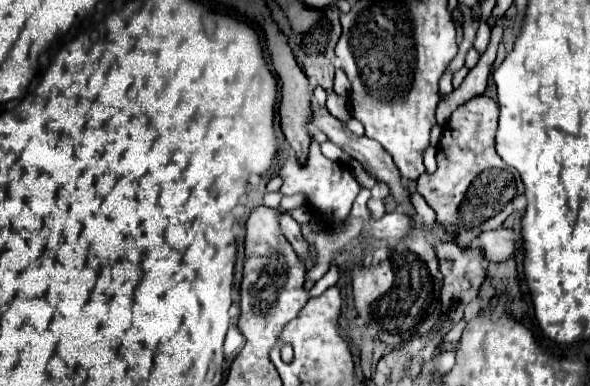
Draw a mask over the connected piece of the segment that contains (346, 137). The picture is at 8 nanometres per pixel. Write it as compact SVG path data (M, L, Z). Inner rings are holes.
M317 102L311 104L311 112L313 112L311 124L315 124L321 132L325 132L327 138L329 138L333 144L337 144L341 150L345 150L349 156L353 156L355 160L359 160L359 162L363 164L363 168L365 168L367 172L371 172L379 182L385 182L385 184L391 188L391 196L397 200L397 204L409 204L409 190L407 190L405 184L401 182L401 176L399 176L397 166L393 164L393 158L383 150L383 146L379 146L375 140L371 140L371 138L367 138L367 136L355 136L353 132L349 132L349 130L345 128L345 124L343 124L341 120L337 120L335 116L331 116L331 114L327 112L327 108L319 106Z

